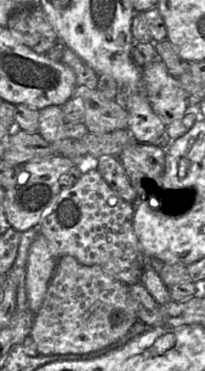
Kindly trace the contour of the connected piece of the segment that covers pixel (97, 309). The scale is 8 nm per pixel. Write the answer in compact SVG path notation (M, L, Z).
M69 255L58 258L29 335L37 345L38 355L86 354L109 347L122 339L138 321L128 287L98 266L83 265Z

